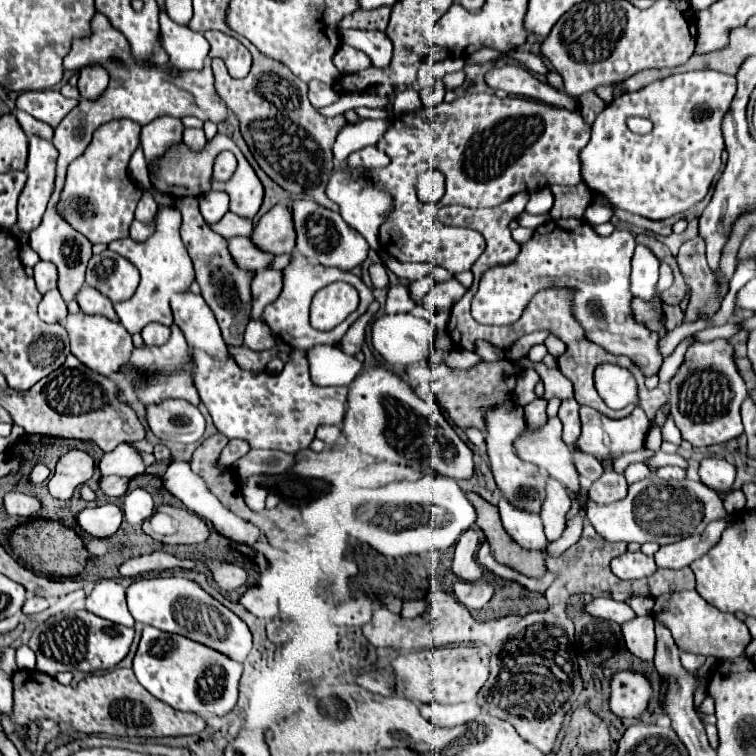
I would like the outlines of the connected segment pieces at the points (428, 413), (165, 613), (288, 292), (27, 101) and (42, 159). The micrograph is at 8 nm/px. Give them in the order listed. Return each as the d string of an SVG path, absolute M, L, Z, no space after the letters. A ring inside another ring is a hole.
M380 366L360 372L350 384L342 430L346 442L380 460L412 468L432 466L438 474L454 480L474 474L472 450L460 440L436 400L422 400L404 380Z
M142 578L132 582L126 588L126 604L134 620L142 624L150 624L162 632L182 634L188 636L200 644L206 644L232 660L244 662L244 658L252 650L252 634L248 626L226 606L222 606L218 600L214 600L198 582L188 578ZM180 600L180 620L176 614Z
M296 254L294 260L292 260L292 264L284 270L284 288L282 288L280 296L278 296L272 304L265 307L262 320L270 326L272 332L274 332L278 338L282 338L288 346L308 350L308 348L312 348L312 346L316 346L316 344L332 344L332 342L338 344L338 340L342 340L342 336L346 334L346 330L368 310L368 306L370 306L372 300L374 300L372 290L366 288L366 284L364 284L358 276L354 276L352 272L340 272L338 268L326 268L326 266L322 266L322 264L312 264L308 258ZM336 280L342 280L342 282L348 282L348 284L356 286L356 290L358 290L358 294L360 294L358 310L352 312L352 314L346 318L346 322L342 322L342 328L334 328L334 330L330 330L330 332L318 332L318 330L314 330L314 328L310 326L310 320L308 320L310 296L312 296L316 290L320 290L320 288L324 288L326 284L336 282Z
M42 90L42 92L22 92L16 100L16 106L18 110L24 110L34 118L56 128L62 122L62 118L72 108L76 108L78 102L80 98L78 100L64 98L58 90Z
M30 136L30 154L26 166L26 186L18 198L18 222L10 232L18 236L20 232L32 232L38 228L42 214L46 210L48 198L54 190L58 152L52 142L38 136Z

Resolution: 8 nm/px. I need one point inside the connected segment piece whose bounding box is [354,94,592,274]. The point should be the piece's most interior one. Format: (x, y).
(489, 148)

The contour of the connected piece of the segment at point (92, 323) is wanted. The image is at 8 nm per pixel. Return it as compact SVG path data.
M72 314L66 320L66 330L70 336L70 350L72 354L86 364L90 370L104 374L104 376L114 376L124 364L128 364L130 354L132 354L132 336L124 330L124 326L120 326L114 320L106 320L100 314Z

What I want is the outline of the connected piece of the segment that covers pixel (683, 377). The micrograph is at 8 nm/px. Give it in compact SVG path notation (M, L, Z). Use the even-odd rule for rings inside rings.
M728 340L694 342L688 346L682 366L670 380L670 416L692 446L720 444L738 438L742 430L740 404L748 396L746 384L734 362L734 348Z

